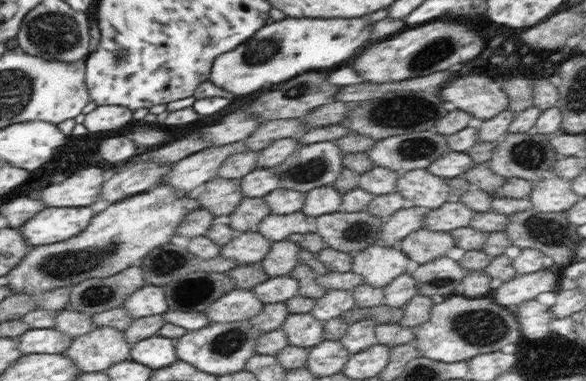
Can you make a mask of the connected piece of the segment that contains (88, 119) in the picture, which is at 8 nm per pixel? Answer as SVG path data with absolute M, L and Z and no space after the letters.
M121 105L97 106L85 116L84 125L90 131L114 131L132 121L132 110Z

